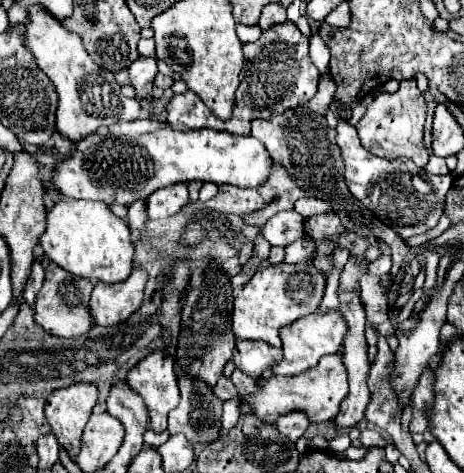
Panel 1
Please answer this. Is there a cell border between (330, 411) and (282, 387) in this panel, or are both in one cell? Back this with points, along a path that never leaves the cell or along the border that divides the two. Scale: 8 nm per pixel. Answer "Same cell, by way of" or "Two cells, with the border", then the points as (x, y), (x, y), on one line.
Same cell, by way of (318, 395)

